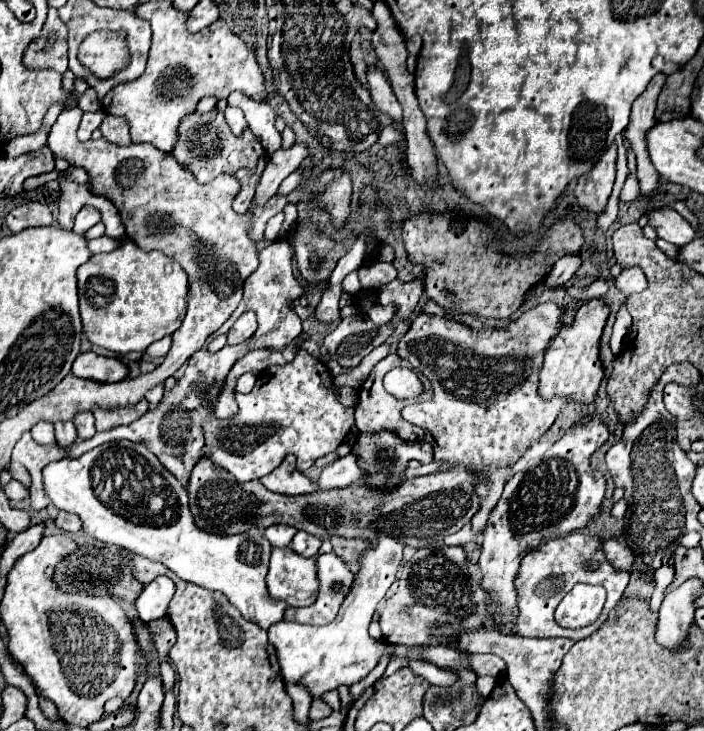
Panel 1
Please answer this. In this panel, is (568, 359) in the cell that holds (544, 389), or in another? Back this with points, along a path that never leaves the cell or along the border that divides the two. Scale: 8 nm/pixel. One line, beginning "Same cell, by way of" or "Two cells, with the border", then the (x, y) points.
Same cell, by way of (559, 377)

